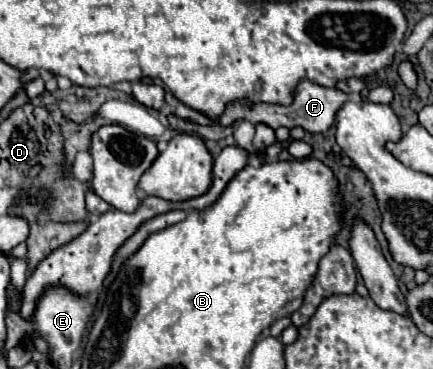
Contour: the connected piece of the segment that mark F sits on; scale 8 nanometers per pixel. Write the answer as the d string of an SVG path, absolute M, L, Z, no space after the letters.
M305 79L305 81L301 81L297 85L295 95L293 95L293 103L287 105L287 107L283 107L283 105L269 105L269 103L255 103L253 107L245 107L241 103L231 103L227 107L227 111L223 113L223 117L217 119L217 123L231 125L237 119L247 119L247 121L251 121L255 125L257 123L267 123L273 129L277 129L277 127L283 125L283 127L289 127L289 129L303 127L309 133L323 133L323 131L327 131L333 125L335 113L337 113L337 109L345 101L347 101L347 95L343 91L339 91L339 89L327 89L327 87L321 87L321 85L311 83L311 81Z

